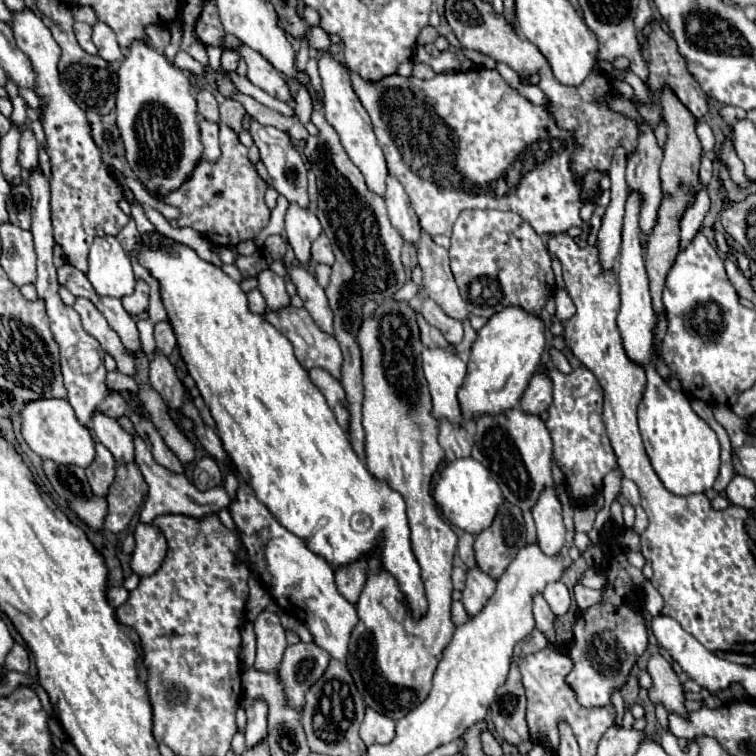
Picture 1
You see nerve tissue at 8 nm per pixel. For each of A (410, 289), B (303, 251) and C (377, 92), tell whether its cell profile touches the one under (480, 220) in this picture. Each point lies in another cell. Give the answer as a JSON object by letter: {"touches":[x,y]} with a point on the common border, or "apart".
{"A":"apart","B":"apart","C":{"touches":[498,210]}}

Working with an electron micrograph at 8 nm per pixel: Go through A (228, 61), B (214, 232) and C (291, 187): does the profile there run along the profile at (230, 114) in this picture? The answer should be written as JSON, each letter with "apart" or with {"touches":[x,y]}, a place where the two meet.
{"A":"apart","B":{"touches":[235,133]},"C":{"touches":[251,137]}}

